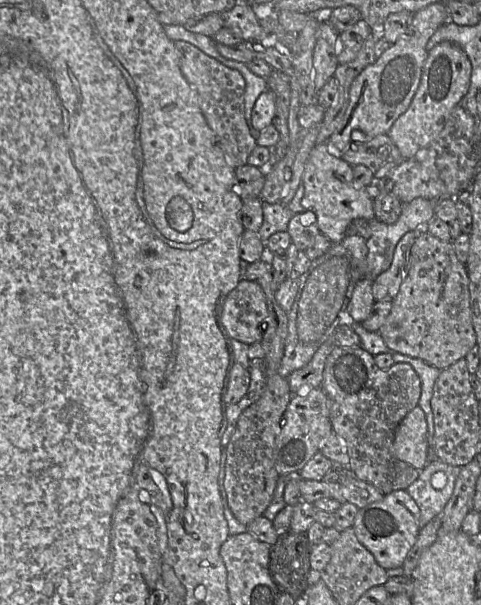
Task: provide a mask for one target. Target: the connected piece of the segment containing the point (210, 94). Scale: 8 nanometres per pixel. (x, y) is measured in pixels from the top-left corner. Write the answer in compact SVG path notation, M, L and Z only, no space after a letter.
M173 41L179 52L179 65L187 82L198 93L199 105L208 126L214 131L228 160L236 169L246 165L257 145L244 114L245 79L242 74L221 64L186 41Z

